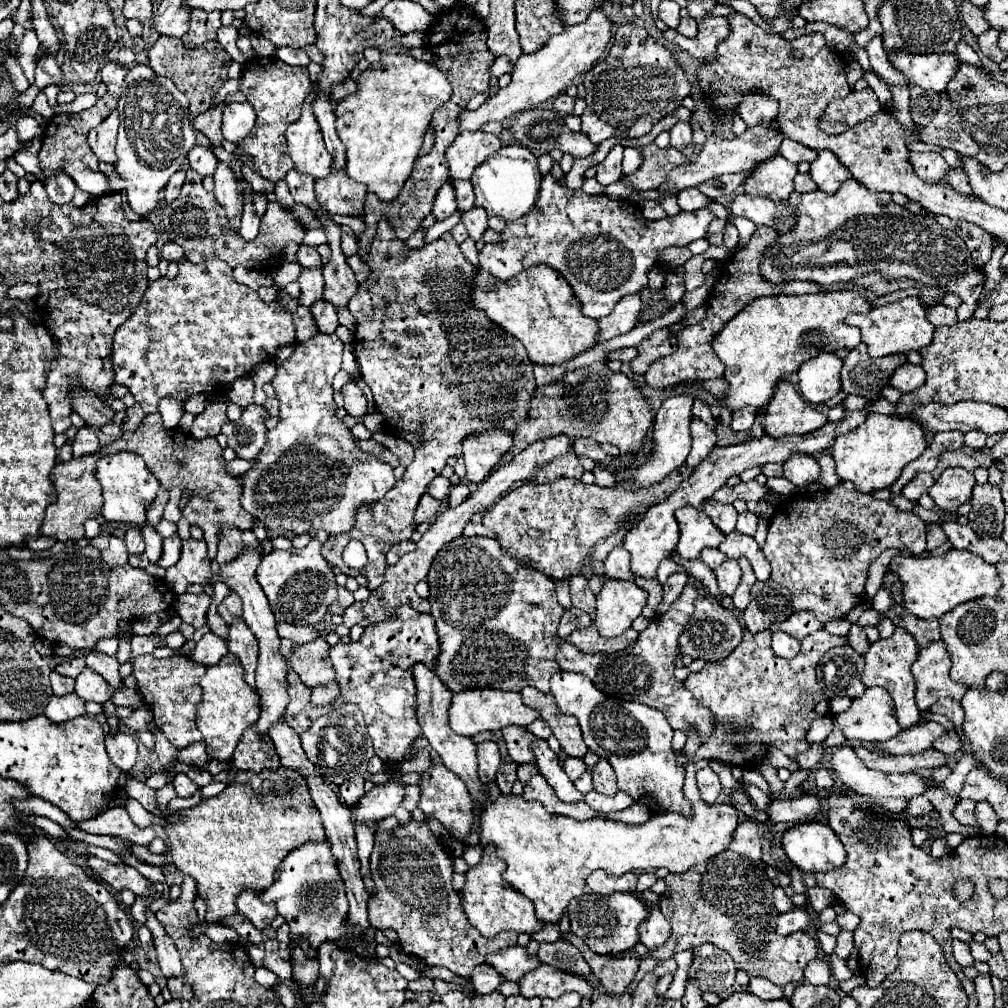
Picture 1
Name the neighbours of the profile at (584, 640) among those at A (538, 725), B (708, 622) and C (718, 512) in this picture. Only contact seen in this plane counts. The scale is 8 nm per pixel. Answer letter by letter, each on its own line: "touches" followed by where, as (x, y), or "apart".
A: apart
B: apart
C: apart

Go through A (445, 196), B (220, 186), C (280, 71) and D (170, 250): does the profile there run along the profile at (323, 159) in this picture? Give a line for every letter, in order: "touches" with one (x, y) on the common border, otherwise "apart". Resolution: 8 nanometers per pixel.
A: apart
B: apart
C: touches (288, 127)
D: apart

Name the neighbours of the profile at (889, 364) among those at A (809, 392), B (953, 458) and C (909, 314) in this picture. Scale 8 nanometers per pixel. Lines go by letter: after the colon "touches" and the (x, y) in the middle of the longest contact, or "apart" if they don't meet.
A: touches (839, 375)
B: apart
C: touches (879, 356)

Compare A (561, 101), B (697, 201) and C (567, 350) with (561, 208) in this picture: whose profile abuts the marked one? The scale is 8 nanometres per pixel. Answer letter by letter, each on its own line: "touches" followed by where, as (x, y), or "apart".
A: apart
B: touches (697, 209)
C: touches (556, 272)

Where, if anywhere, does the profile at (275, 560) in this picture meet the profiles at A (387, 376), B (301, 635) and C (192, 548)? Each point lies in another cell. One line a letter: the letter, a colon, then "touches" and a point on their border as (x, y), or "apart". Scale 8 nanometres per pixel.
A: touches (324, 557)
B: touches (297, 625)
C: apart

